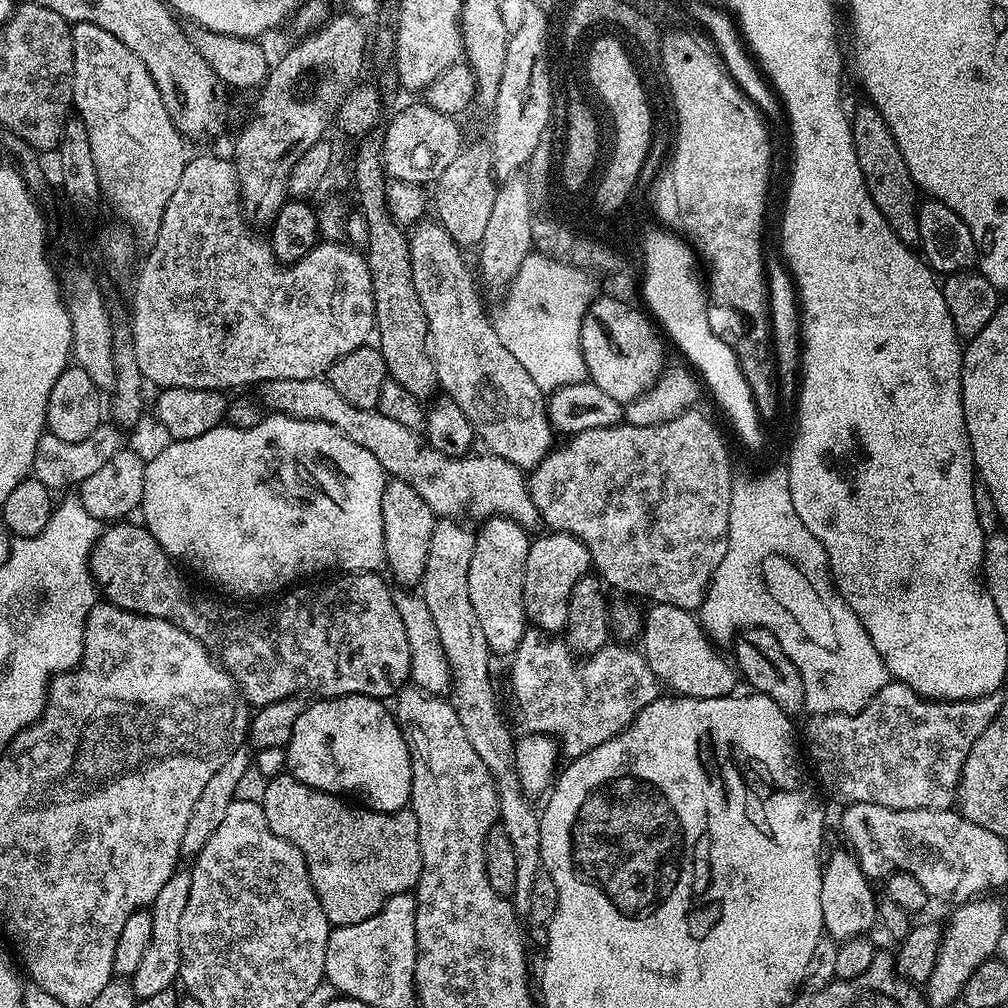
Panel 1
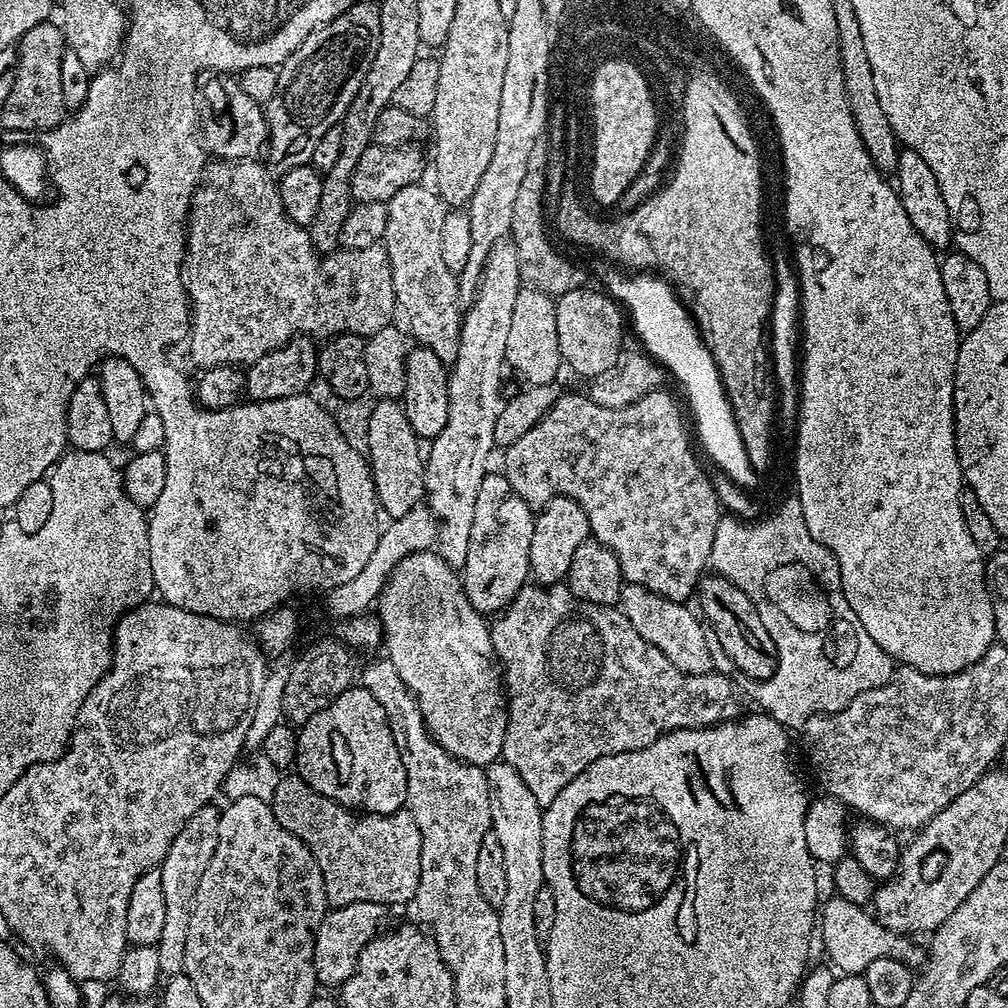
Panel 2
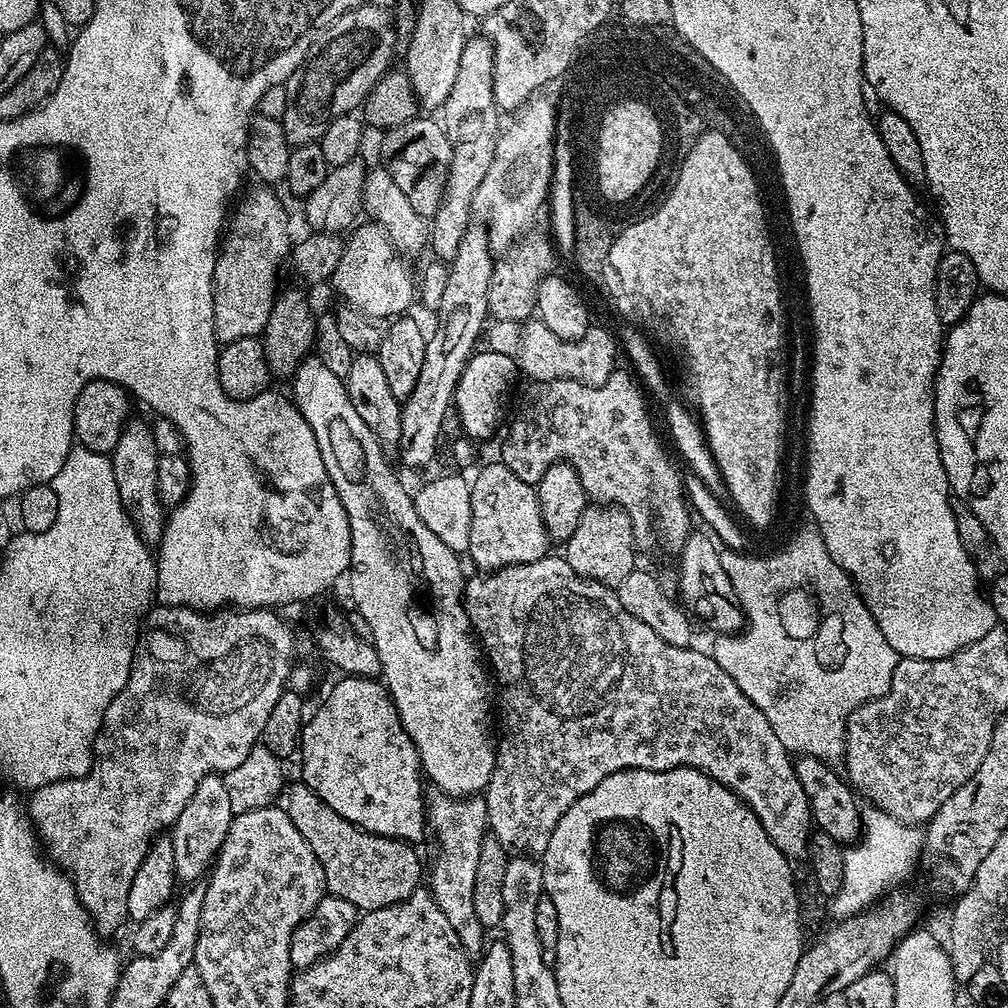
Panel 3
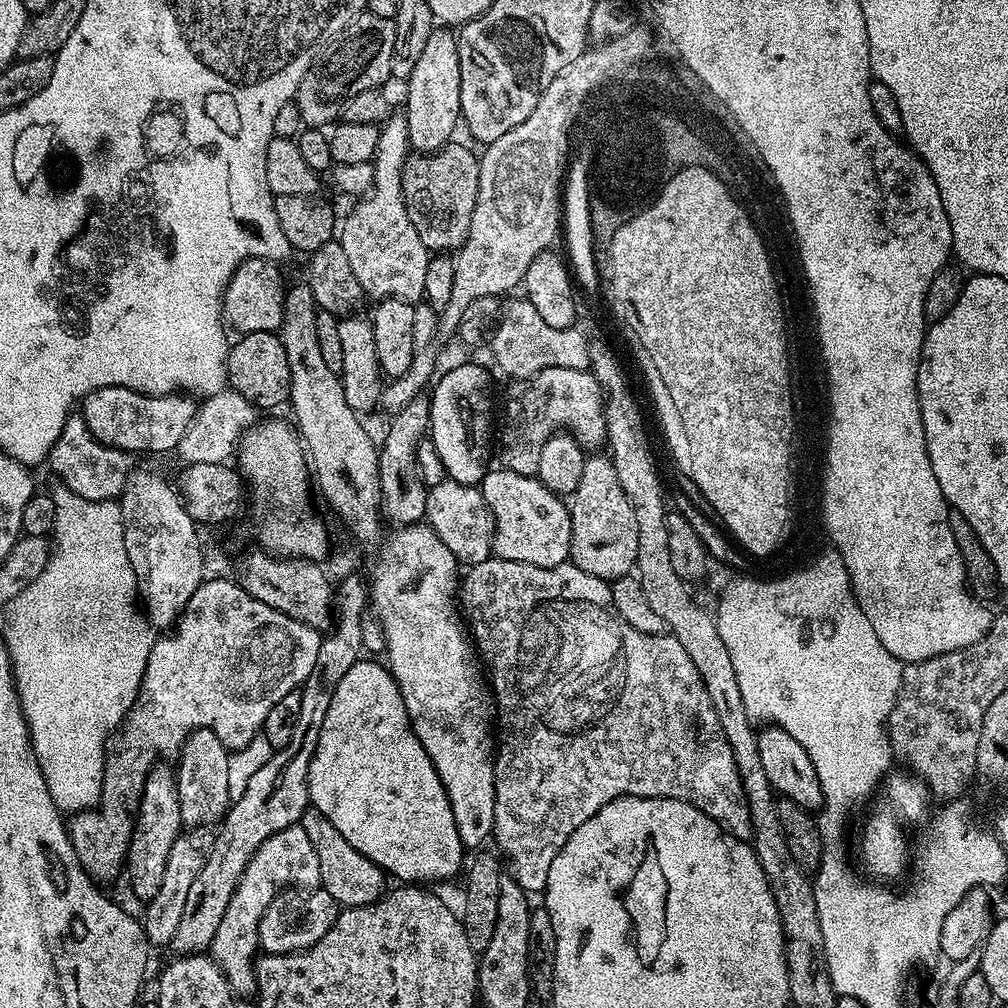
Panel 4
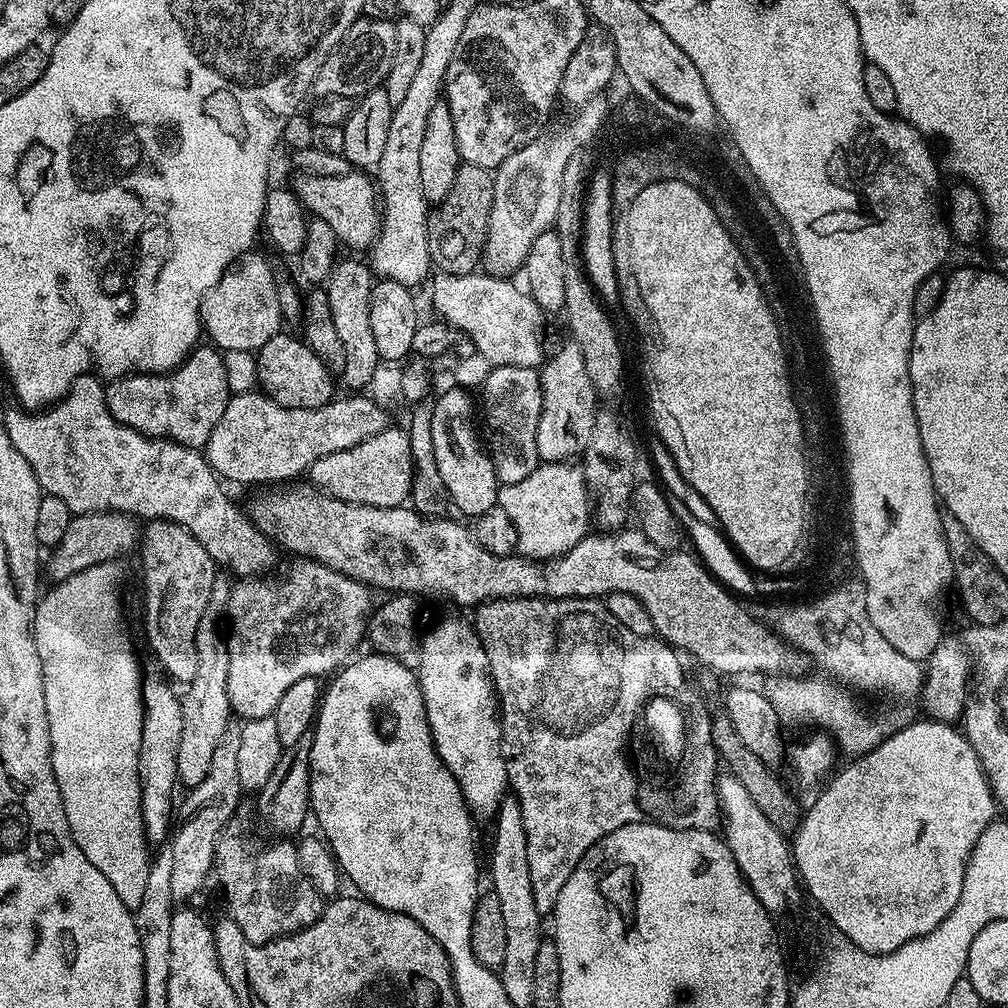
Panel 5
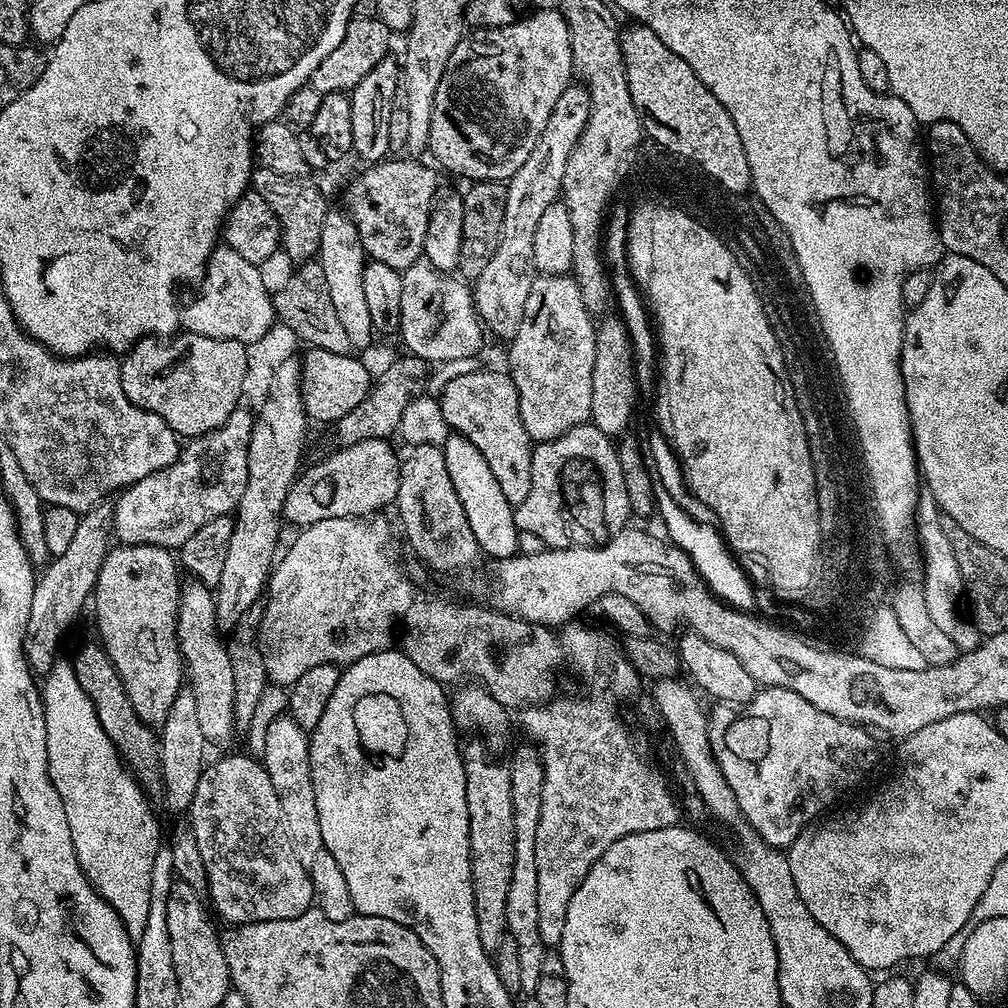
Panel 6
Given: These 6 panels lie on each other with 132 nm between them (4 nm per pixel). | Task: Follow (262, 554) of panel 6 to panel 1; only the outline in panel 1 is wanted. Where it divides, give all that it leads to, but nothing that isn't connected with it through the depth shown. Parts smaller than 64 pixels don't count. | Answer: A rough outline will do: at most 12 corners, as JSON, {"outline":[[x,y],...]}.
{"outline":[[191,871],[150,905],[154,927],[130,978],[140,1000],[177,983]]}

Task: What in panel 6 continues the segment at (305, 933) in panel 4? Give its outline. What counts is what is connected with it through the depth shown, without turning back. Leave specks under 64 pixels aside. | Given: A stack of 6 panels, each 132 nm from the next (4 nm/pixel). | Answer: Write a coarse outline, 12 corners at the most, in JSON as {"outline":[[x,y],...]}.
{"outline":[[251,755],[203,769],[190,827],[228,922],[298,918],[312,880]]}

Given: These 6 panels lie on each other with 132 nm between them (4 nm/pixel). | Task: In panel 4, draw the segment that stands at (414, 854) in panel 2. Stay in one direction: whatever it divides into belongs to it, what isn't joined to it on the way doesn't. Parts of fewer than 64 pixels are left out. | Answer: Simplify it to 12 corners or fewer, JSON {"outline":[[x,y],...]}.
{"outline":[[322,813],[299,825],[318,854],[320,888],[344,908],[385,895],[386,873]]}

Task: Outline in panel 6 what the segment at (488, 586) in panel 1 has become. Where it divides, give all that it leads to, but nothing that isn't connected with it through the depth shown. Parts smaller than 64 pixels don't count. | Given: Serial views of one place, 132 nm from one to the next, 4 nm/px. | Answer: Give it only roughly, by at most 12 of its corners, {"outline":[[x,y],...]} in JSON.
{"outline":[[591,422],[532,449],[519,531],[595,548],[633,511]]}

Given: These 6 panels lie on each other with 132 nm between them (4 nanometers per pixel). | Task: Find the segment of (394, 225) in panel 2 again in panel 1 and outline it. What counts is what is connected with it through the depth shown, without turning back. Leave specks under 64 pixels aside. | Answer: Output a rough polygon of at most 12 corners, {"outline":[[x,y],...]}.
{"outline":[[439,222],[411,229],[436,383],[487,451],[538,467],[545,393]]}

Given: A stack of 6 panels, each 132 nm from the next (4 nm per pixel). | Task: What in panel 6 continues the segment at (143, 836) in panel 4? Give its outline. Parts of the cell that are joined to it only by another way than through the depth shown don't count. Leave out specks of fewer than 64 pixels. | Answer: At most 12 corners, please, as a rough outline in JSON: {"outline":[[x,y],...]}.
{"outline":[[109,547],[96,628],[134,714],[166,722],[184,680],[177,557]]}

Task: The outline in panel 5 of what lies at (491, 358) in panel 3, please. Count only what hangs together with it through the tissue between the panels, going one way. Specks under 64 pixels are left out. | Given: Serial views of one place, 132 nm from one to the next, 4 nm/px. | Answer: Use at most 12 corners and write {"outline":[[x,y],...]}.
{"outline":[[471,395],[435,399],[434,456],[453,507],[479,518],[500,483]]}

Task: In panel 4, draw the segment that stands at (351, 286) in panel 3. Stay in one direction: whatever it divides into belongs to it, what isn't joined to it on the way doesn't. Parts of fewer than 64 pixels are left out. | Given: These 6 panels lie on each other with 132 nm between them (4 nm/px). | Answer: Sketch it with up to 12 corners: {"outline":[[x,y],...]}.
{"outline":[[403,114],[380,125],[372,190],[342,243],[369,297],[424,296],[430,251],[404,201]]}

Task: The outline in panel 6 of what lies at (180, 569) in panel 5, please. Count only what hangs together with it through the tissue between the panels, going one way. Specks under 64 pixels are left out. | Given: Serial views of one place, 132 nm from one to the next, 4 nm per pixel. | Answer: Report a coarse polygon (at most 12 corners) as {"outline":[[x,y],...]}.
{"outline":[[180,589],[176,641],[209,745],[234,733],[213,589]]}

